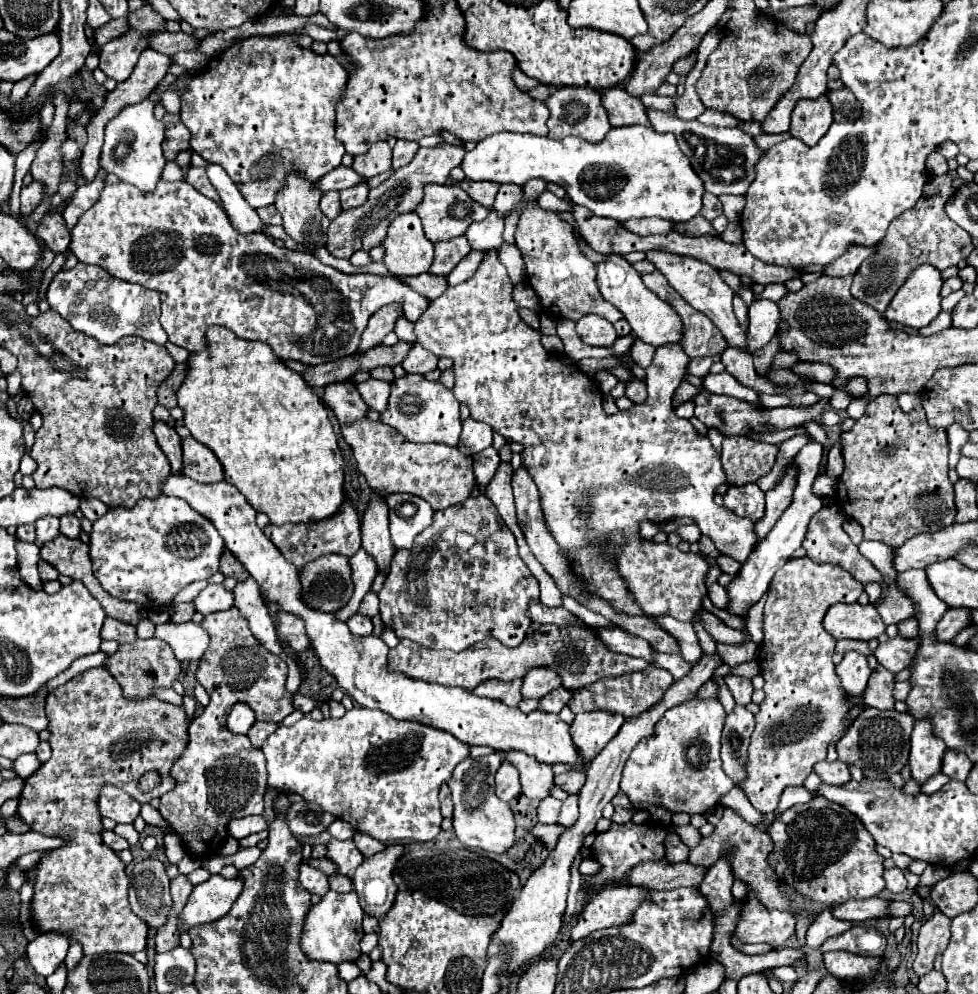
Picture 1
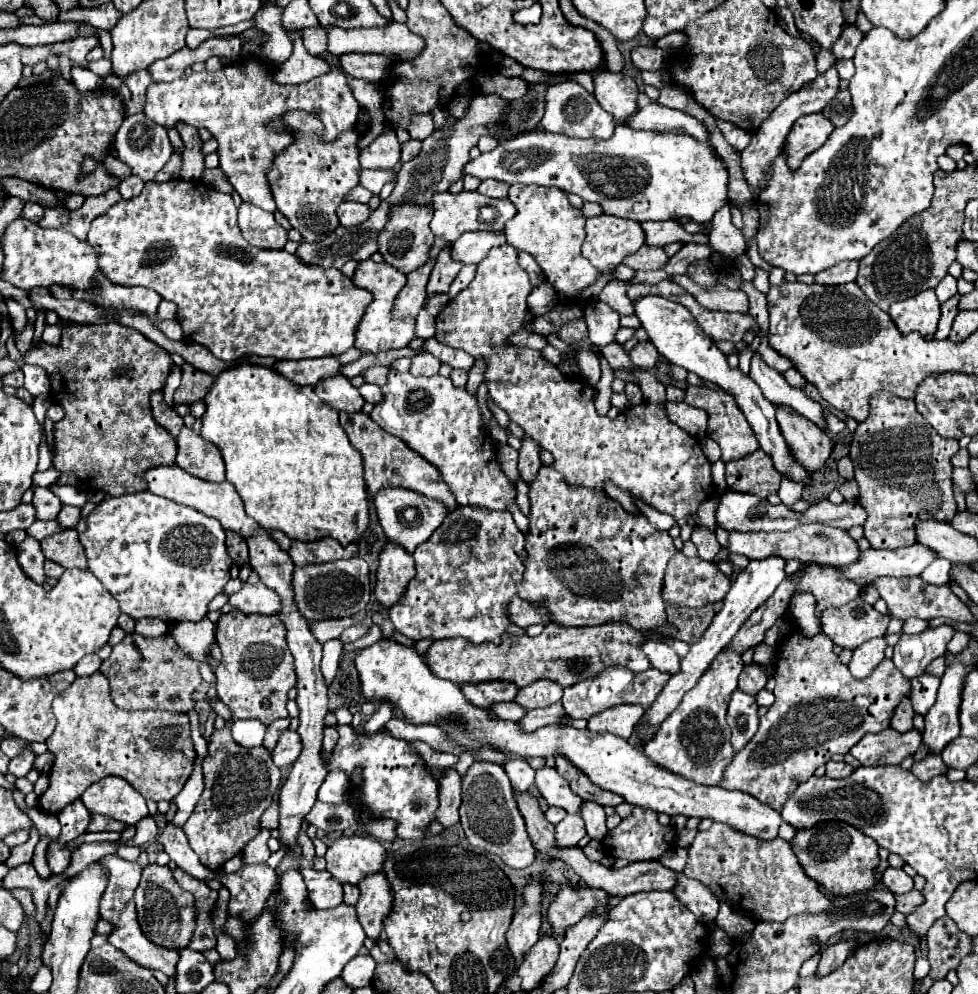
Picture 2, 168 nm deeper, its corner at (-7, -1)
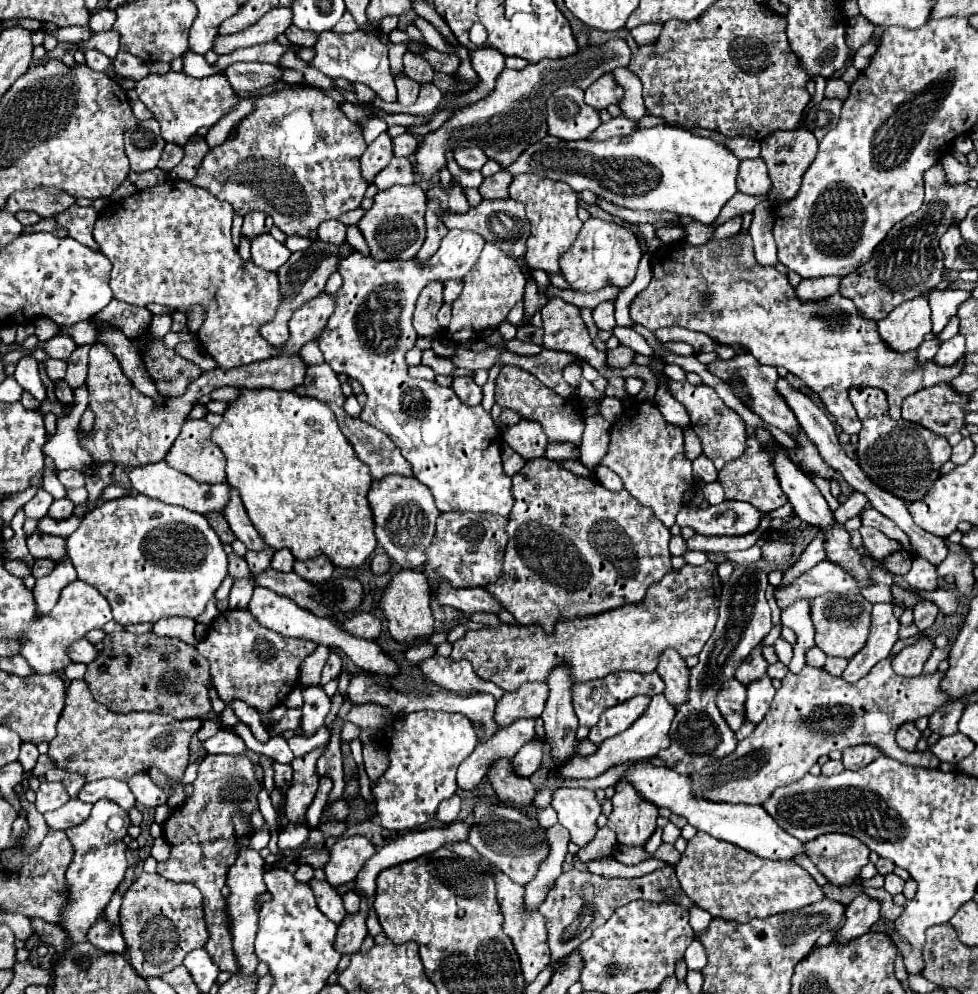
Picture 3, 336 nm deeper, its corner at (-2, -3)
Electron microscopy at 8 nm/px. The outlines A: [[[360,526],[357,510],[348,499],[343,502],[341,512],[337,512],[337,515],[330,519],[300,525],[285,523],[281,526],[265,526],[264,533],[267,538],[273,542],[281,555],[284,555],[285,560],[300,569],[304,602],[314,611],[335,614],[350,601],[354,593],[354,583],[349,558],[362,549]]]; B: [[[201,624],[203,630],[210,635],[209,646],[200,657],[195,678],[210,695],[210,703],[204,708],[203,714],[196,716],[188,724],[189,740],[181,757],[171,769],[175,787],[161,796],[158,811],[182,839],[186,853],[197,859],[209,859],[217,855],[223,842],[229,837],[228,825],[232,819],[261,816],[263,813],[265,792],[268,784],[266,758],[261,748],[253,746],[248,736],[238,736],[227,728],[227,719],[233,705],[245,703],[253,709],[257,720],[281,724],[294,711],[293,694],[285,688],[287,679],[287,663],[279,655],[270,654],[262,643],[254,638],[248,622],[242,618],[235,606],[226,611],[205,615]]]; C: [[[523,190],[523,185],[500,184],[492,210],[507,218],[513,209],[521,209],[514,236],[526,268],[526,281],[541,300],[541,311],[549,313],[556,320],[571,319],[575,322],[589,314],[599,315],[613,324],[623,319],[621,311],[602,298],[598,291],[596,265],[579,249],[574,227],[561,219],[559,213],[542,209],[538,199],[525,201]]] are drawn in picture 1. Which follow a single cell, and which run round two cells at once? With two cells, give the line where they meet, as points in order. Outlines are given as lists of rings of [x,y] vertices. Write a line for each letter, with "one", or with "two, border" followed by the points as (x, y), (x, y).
A: two, border (348, 558), (343, 554), (324, 554), (308, 562), (300, 570)
B: one
C: one

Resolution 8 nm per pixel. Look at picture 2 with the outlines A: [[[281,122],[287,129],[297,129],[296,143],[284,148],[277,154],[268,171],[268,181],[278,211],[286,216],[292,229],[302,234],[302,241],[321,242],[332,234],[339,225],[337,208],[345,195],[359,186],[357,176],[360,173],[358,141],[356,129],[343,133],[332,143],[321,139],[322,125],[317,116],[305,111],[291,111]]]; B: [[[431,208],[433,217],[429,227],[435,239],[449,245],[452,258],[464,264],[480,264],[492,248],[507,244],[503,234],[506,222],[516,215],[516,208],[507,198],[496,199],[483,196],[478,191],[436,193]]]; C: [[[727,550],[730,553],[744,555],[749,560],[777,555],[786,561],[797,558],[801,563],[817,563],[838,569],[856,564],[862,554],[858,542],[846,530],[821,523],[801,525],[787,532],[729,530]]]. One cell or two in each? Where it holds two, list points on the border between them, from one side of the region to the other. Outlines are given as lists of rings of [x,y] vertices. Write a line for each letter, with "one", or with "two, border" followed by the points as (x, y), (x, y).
A: one
B: two, border (502, 232), (492, 230), (465, 231), (449, 245)
C: one

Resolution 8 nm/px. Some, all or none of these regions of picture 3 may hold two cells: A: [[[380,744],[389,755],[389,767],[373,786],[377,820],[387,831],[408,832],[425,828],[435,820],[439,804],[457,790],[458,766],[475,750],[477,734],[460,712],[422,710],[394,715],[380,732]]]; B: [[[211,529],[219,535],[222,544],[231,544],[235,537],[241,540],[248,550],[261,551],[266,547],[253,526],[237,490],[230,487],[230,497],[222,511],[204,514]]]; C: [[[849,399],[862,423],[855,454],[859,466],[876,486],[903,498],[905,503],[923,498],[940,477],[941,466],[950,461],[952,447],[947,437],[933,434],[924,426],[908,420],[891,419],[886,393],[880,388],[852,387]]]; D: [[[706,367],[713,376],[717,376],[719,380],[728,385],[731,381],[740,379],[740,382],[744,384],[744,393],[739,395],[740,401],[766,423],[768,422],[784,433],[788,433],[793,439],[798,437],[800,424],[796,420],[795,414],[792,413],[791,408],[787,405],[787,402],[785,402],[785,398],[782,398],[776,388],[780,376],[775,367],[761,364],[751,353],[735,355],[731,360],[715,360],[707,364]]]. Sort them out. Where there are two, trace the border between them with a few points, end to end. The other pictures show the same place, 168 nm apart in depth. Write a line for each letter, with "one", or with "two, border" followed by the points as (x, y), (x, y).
A: one
B: two, border (222, 511), (222, 515), (236, 536)
C: one
D: one

